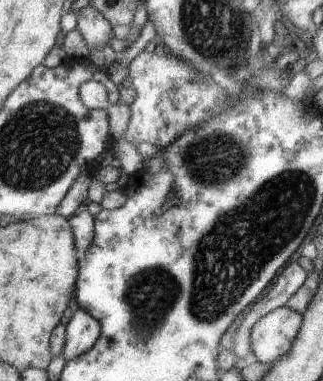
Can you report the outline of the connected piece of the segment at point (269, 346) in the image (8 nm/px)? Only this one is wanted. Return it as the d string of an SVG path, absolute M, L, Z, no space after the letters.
M287 306L263 315L251 329L252 359L269 364L281 359L291 350L302 320L302 314Z

